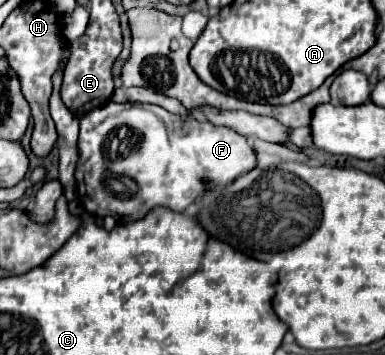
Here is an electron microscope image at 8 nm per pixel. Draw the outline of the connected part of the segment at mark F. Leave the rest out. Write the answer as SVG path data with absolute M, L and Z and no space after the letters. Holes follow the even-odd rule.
M135 102L117 114L109 114L109 104L105 104L103 108L95 108L81 116L79 124L75 182L85 210L99 218L115 216L119 222L135 222L145 218L153 208L183 212L201 194L203 178L219 188L255 168L255 152L241 134L207 120L199 122L189 114L173 116L161 112L161 116L155 116L151 108L141 102ZM117 126L129 126L129 130L141 134L141 146L137 146L129 158L109 158L109 154L105 154L109 130L117 130ZM127 182L133 184L133 192L125 190Z

